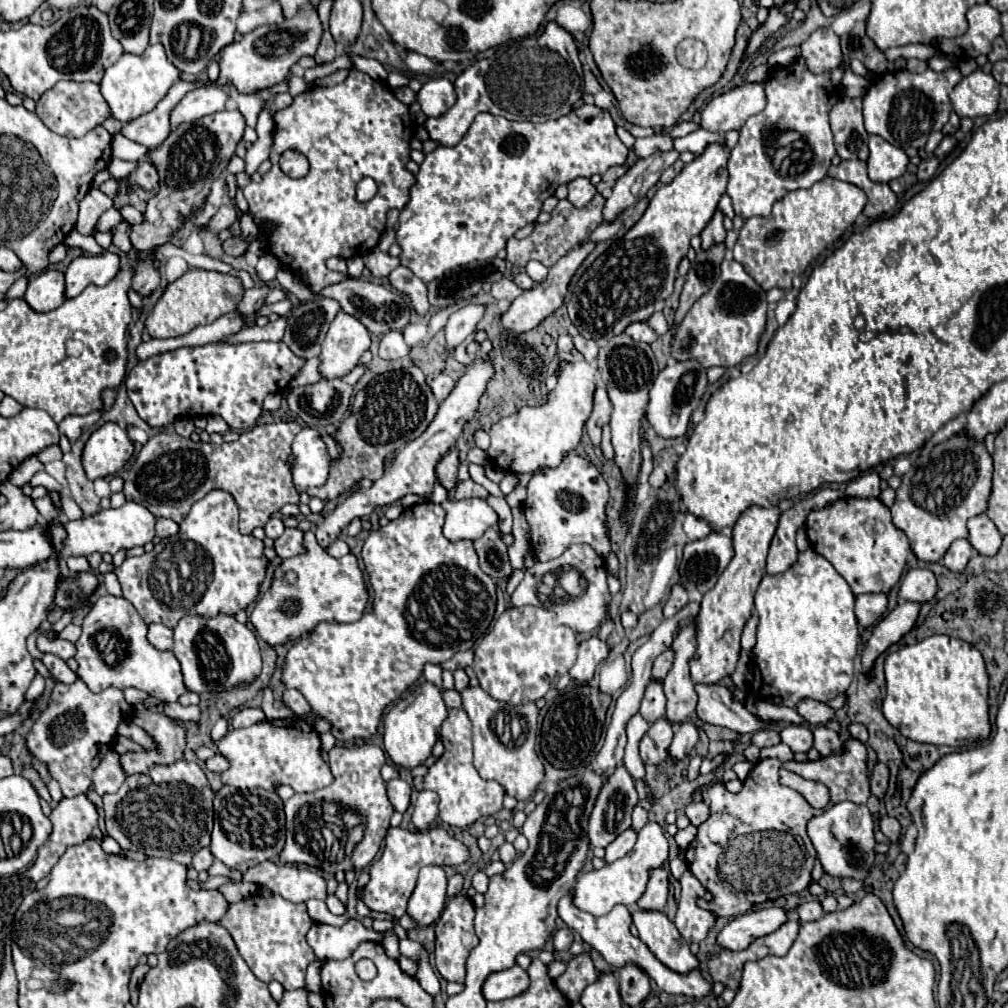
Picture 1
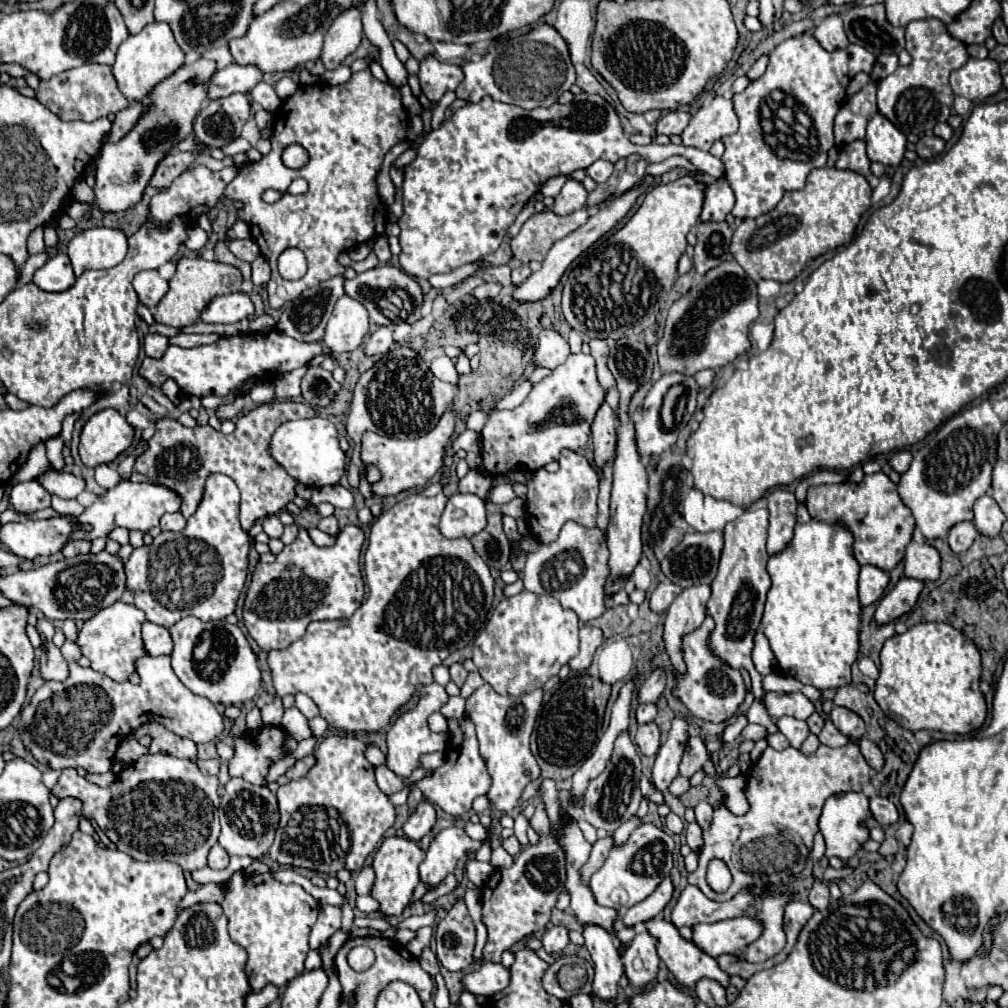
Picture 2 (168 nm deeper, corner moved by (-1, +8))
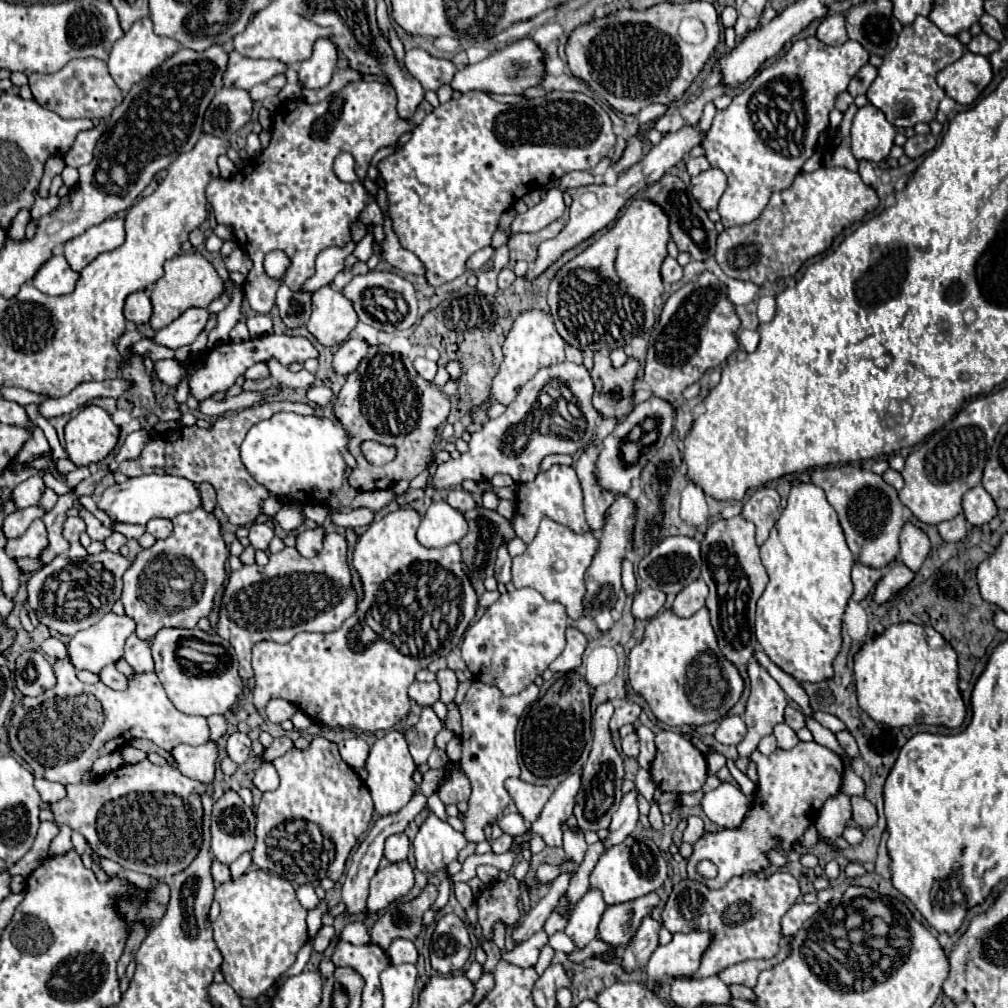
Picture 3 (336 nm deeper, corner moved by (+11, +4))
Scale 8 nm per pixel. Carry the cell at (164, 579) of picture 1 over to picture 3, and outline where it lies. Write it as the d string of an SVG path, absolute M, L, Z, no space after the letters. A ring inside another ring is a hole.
M210 483L200 485L202 505L190 513L174 517L174 531L168 539L158 539L150 549L136 555L124 573L122 605L126 615L136 621L136 635L152 641L164 627L194 629L214 607L214 597L226 581L228 547L220 533L220 521L214 515L218 505L216 491Z

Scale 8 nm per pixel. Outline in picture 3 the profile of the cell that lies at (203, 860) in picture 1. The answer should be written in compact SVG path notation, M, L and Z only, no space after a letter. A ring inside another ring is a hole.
M212 859L212 867L210 867L210 873L212 873L212 879L214 879L214 883L216 883L216 885L230 881L230 871L228 871L228 865L220 863L218 859Z

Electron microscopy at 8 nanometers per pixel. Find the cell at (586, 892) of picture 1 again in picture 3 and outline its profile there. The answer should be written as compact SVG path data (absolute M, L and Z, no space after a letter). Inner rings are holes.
M630 835L620 845L610 847L604 855L600 855L594 871L590 873L590 887L602 893L606 905L634 901L646 893L660 889L664 881L666 881L666 861L656 843L644 835L638 837Z

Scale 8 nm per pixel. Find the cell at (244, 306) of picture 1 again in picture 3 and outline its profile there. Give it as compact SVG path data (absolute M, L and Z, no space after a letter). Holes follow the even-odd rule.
M188 307L176 321L172 321L168 327L160 329L152 341L178 349L184 345L190 345L196 341L200 331L206 327L210 319L210 311L204 307Z

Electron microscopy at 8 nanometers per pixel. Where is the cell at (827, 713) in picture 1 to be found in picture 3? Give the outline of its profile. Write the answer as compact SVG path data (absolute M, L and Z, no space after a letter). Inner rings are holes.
M750 661L748 677L750 677L750 697L746 703L746 719L744 719L748 733L738 743L740 757L750 757L750 753L758 747L758 741L770 735L776 723L784 721L784 709L788 705L782 687L756 661Z

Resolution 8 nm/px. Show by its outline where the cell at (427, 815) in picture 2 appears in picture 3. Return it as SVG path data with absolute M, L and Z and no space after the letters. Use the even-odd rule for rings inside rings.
M396 833L396 835L392 835L392 837L386 839L384 855L386 855L386 859L388 859L390 863L398 863L398 861L406 859L408 847L410 847L410 843L408 843L406 833Z

